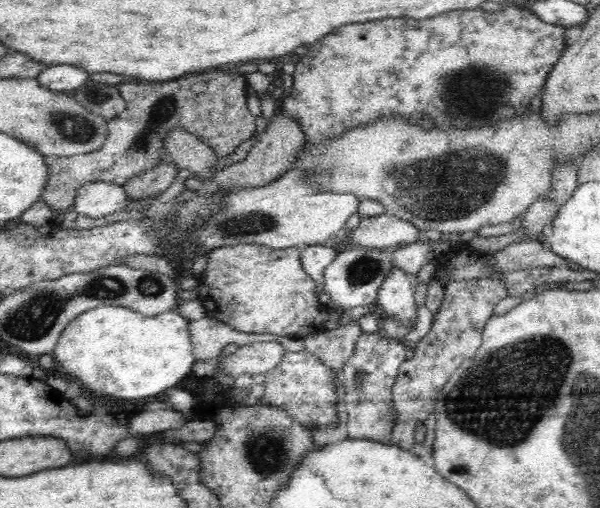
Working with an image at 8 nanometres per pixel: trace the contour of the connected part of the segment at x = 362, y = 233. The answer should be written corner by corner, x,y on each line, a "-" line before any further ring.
388,213
362,218
352,231
351,245
368,249
392,250
419,242
416,225

